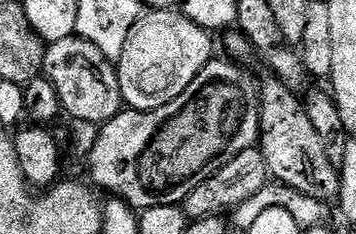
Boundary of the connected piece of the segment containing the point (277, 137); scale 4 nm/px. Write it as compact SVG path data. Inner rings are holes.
M268 78L260 88L260 139L258 147L264 156L269 177L295 192L315 200L332 202L340 194L340 174L337 165L330 162L324 139L314 130L308 109L301 97L289 90L282 81Z

